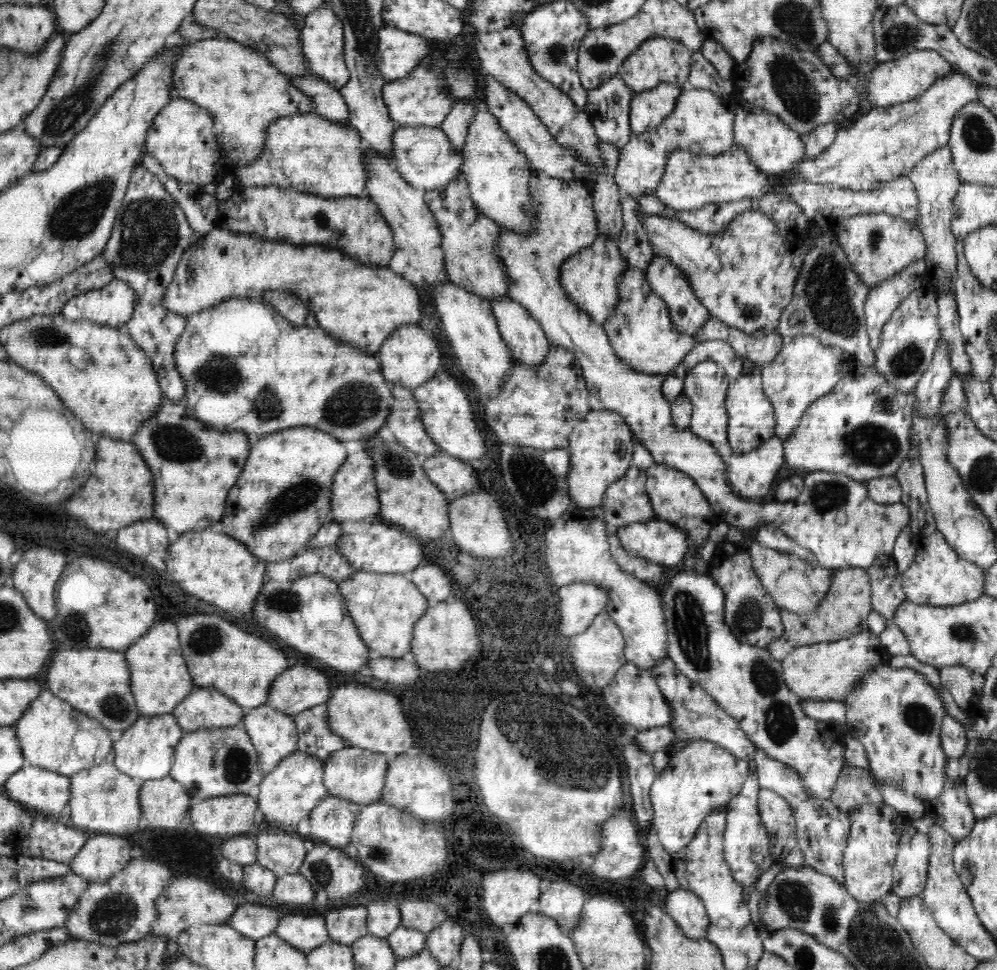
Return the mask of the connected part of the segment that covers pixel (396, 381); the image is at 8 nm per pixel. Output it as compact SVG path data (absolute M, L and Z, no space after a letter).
M418 324L403 325L392 332L382 343L376 355L379 357L382 377L392 386L400 385L413 390L434 378L441 371L442 354L438 342L432 334L428 334Z

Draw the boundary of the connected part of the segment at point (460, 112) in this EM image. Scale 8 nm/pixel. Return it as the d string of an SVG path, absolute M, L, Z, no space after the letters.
M461 101L454 104L440 126L451 142L452 148L458 152L463 149L468 134L468 125L471 124L475 115L475 108L470 101Z

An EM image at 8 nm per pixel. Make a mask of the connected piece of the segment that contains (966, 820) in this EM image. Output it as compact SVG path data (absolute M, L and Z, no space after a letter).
M965 783L947 785L936 799L925 801L925 815L948 831L954 840L962 840L977 821L966 795Z

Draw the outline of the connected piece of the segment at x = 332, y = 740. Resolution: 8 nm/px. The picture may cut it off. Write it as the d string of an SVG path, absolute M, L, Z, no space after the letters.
M327 703L318 704L292 716L299 736L298 751L326 760L332 752L346 746L344 739L329 728L328 716Z

